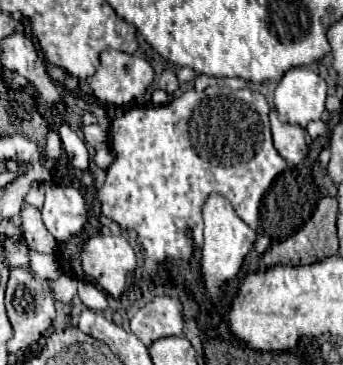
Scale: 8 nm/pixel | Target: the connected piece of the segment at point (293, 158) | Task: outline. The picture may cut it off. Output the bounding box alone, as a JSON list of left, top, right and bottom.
[269,109,307,167]

